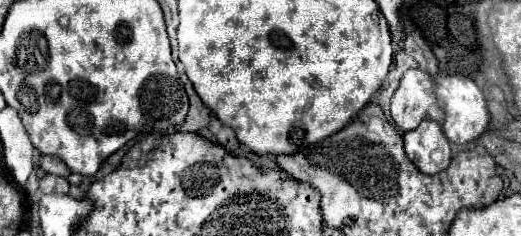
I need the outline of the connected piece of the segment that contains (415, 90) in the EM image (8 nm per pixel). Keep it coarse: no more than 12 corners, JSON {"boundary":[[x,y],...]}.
{"boundary":[[414,67],[402,75],[390,115],[404,131],[424,117],[442,123],[432,77]]}

